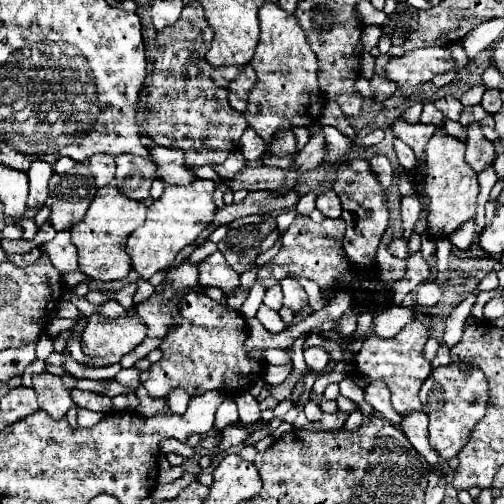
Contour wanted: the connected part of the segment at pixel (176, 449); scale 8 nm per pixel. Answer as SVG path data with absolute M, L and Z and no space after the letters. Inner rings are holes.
M162 441L162 447L160 451L166 455L166 453L178 453L182 457L194 457L196 455L196 447L190 447L182 441Z

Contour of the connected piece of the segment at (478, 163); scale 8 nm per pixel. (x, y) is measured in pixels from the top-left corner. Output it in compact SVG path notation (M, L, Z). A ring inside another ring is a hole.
M472 123L466 127L468 131L468 141L466 141L466 163L476 171L484 171L488 169L494 159L496 159L496 151L494 151L494 145L492 141L484 139L482 135L482 129L478 123Z

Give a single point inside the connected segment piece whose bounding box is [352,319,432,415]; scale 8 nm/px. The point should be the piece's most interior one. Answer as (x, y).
(398, 361)

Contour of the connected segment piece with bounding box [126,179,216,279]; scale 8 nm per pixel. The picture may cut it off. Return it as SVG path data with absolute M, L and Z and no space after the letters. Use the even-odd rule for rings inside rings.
M194 179L194 183L190 183L188 187L166 185L162 197L148 205L146 223L138 227L126 243L126 253L132 259L132 267L142 279L150 279L156 271L168 267L174 257L186 245L194 243L194 239L212 223L216 213L216 205L212 201L214 189L216 183L208 179Z

